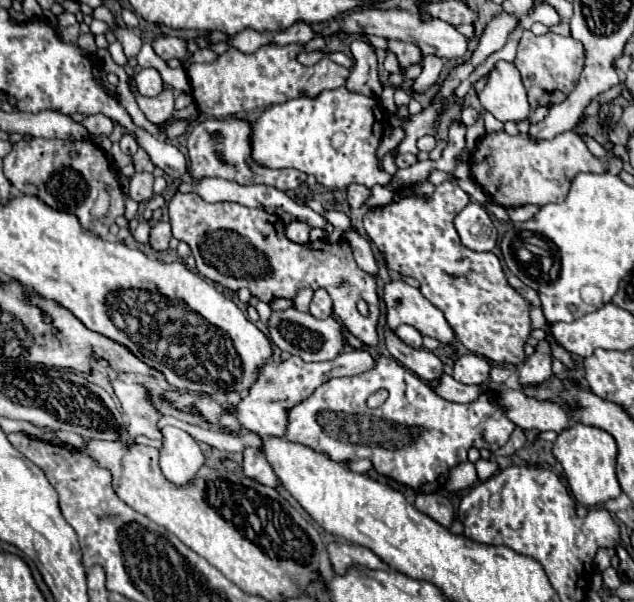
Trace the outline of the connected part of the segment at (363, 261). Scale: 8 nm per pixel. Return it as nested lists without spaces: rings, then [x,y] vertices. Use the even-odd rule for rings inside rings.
[[[350,229],[344,235],[344,239],[352,245],[352,253],[354,253],[354,259],[358,263],[358,267],[364,273],[370,273],[372,277],[376,277],[378,275],[378,265],[376,265],[376,259],[374,259],[374,253],[372,253],[370,243],[356,229]]]

